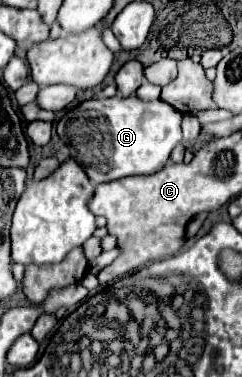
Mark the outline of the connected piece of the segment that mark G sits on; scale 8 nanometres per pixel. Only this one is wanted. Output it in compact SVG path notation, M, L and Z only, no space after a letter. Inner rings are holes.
M137 96L93 98L65 112L55 128L69 146L71 158L85 170L93 186L99 186L127 176L159 172L169 162L173 146L181 142L181 112L163 100L145 102Z

